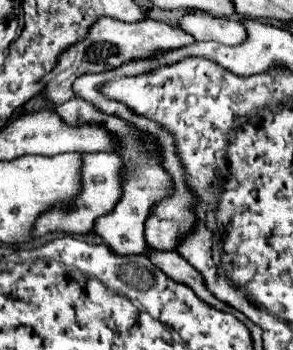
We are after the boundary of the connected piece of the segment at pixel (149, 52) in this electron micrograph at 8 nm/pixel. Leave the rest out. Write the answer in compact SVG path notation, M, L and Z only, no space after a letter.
M103 17L97 25L93 25L93 31L89 31L89 37L85 37L85 41L79 41L77 45L69 47L65 51L65 55L57 61L57 67L45 79L45 95L55 105L61 105L61 103L75 97L73 81L85 73L111 71L111 69L117 69L129 61L151 59L151 57L157 57L165 51L179 49L179 47L193 45L193 43L195 43L195 39L189 33L185 33L183 29L175 29L175 27L161 23L161 21L145 19L141 23L121 23L121 21Z

